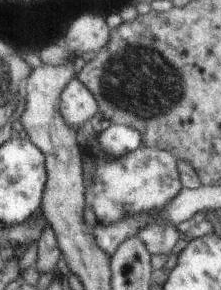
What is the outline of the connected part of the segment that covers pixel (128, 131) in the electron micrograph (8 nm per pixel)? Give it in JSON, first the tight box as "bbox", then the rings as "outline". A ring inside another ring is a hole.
{"bbox":[96,124,142,159],"outline":[[[111,124],[96,138],[101,149],[113,159],[123,157],[125,153],[133,152],[142,145],[141,134],[127,125]]]}

